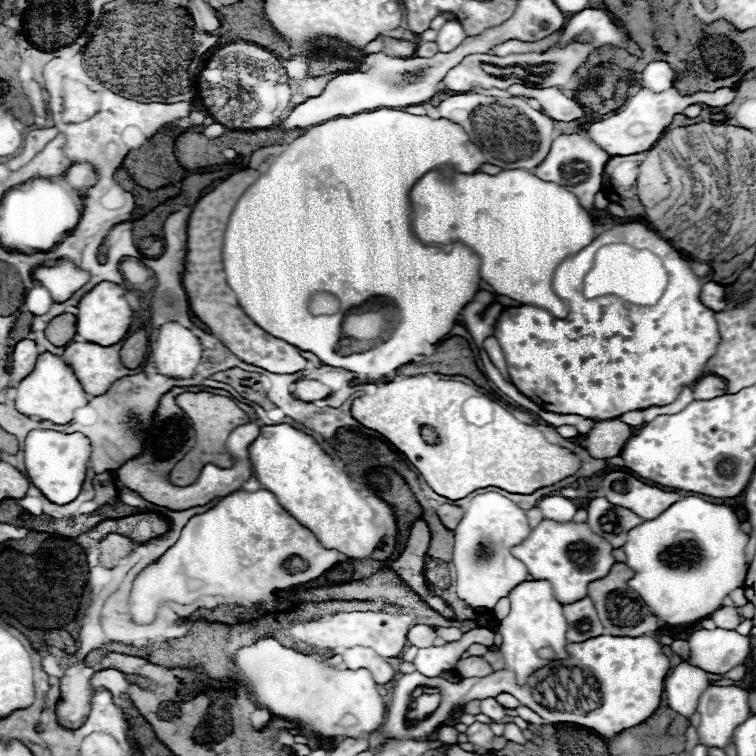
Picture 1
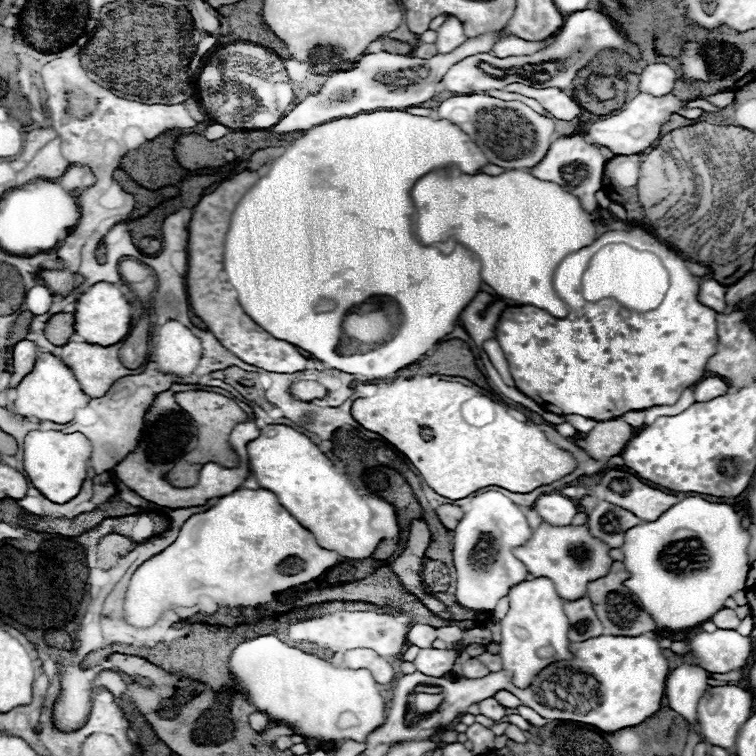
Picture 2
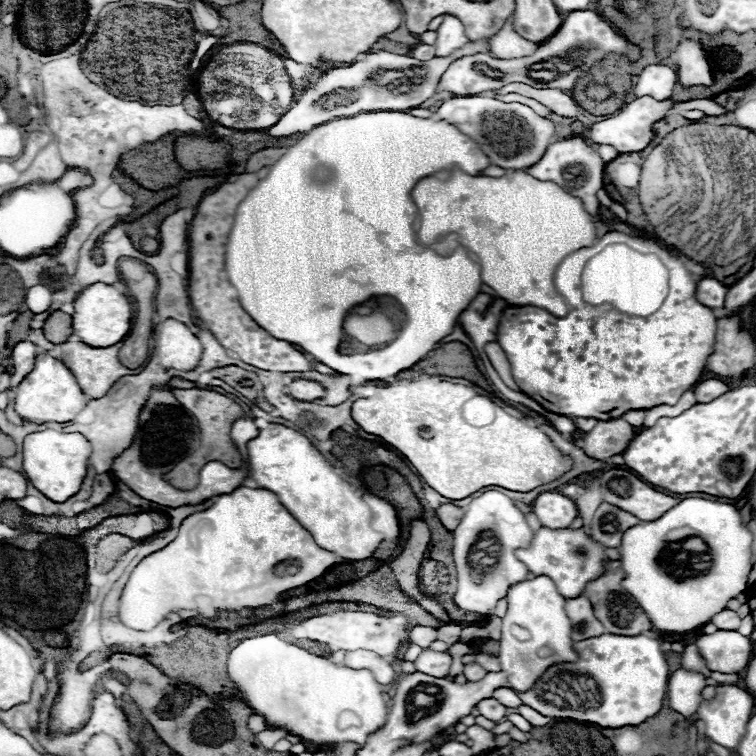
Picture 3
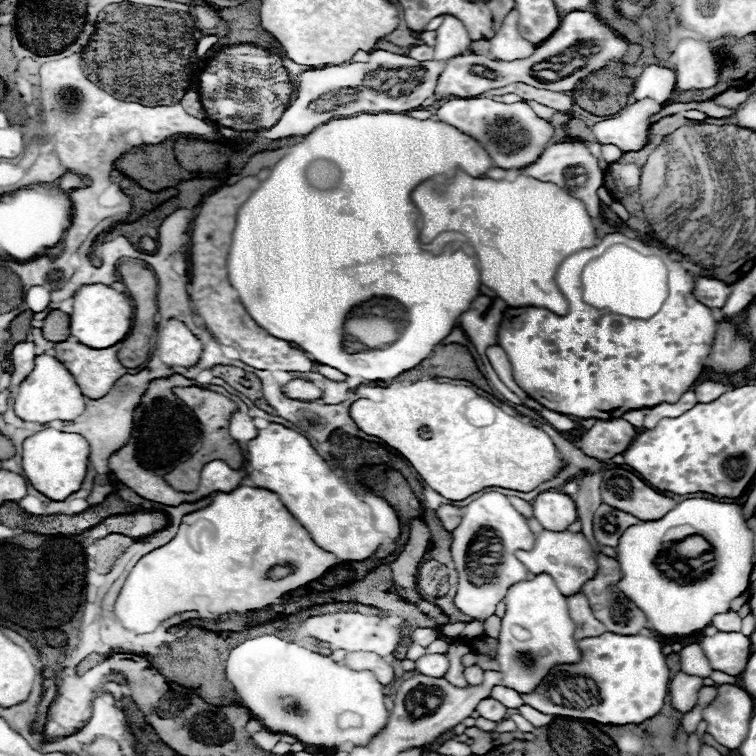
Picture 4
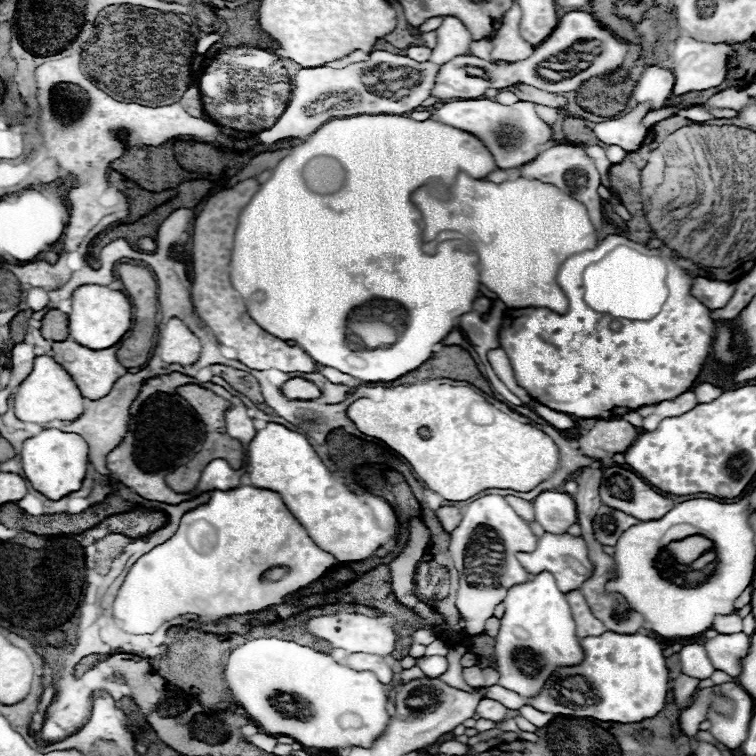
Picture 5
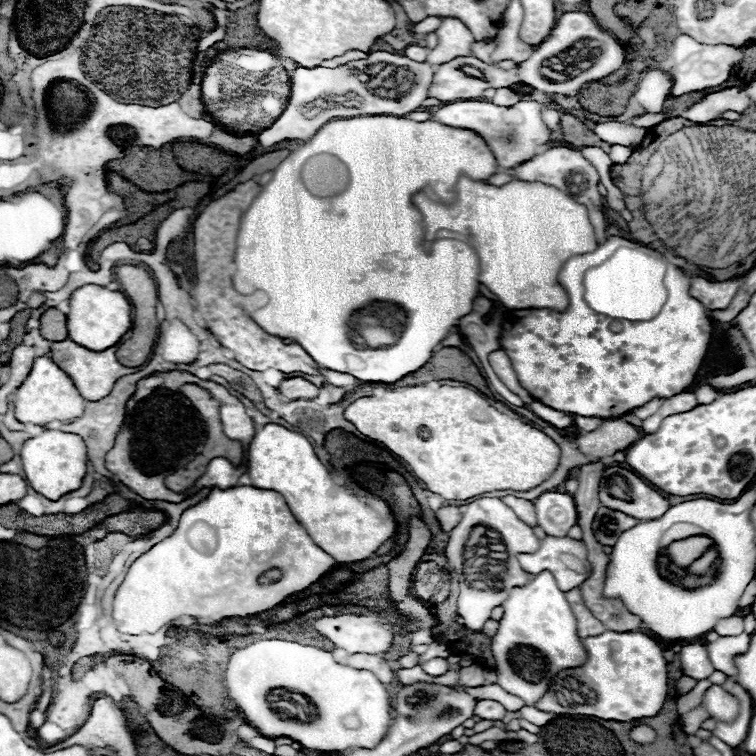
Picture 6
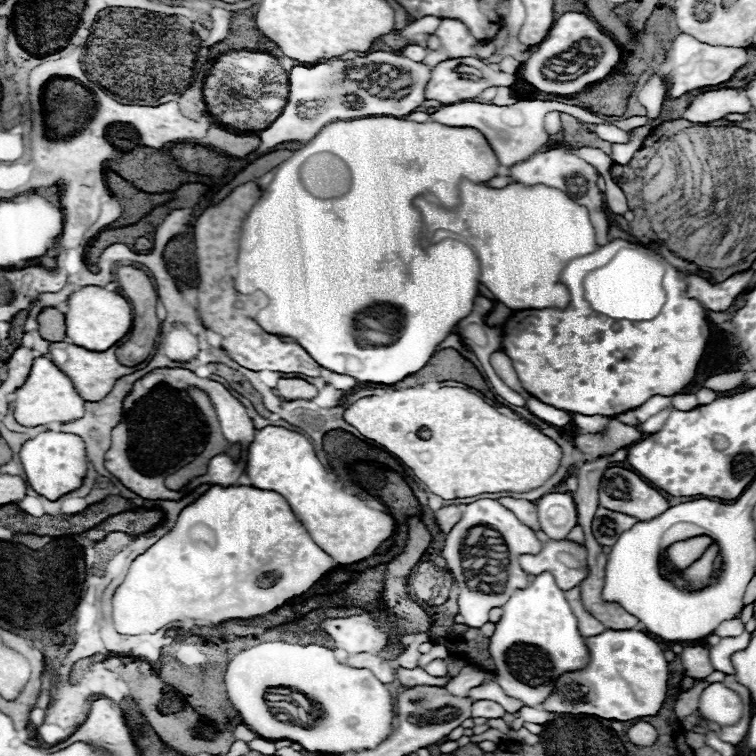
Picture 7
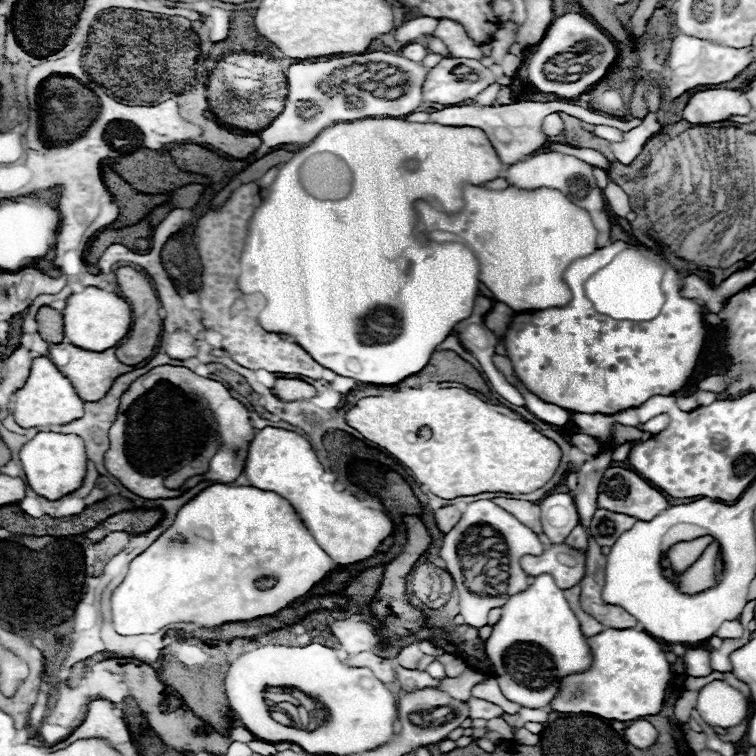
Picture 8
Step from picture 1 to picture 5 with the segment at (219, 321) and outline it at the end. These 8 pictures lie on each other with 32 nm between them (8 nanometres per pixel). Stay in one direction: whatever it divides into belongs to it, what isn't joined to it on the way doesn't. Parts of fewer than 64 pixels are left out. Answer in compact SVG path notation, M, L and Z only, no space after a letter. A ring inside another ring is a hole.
M248 178L244 182L238 182L234 188L224 190L220 194L214 194L208 198L204 210L194 220L194 282L192 282L192 300L198 316L204 320L206 328L212 332L212 336L224 344L236 350L238 362L252 370L268 370L276 368L282 372L318 372L316 362L296 344L288 344L286 340L280 340L276 336L270 336L266 330L262 330L246 312L246 306L238 292L232 288L230 282L230 256L234 248L234 234L236 234L236 220L242 212L242 208L252 200L252 196L258 192L260 184L254 178Z

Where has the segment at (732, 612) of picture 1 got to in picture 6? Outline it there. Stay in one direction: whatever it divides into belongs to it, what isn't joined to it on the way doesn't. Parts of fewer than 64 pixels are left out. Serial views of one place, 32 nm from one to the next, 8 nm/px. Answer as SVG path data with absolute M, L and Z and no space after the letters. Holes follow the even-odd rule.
M732 616L732 618L720 620L718 622L718 628L714 628L714 632L720 634L720 636L736 636L736 634L742 634L744 632L742 618L740 616Z

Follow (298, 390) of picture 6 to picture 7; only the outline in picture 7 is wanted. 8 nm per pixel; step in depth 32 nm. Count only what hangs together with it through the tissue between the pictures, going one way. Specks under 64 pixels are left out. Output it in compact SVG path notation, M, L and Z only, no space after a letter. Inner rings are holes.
M280 378L276 384L276 394L284 400L310 400L318 390L300 378Z

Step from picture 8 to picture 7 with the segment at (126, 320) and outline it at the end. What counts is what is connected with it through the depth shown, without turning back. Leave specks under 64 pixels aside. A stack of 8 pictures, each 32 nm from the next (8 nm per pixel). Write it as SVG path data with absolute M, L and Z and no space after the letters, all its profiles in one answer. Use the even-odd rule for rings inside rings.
M84 286L80 292L74 292L68 298L68 312L64 314L64 322L66 342L72 342L86 350L102 352L126 336L132 326L132 308L128 300L118 292L108 292L98 286Z

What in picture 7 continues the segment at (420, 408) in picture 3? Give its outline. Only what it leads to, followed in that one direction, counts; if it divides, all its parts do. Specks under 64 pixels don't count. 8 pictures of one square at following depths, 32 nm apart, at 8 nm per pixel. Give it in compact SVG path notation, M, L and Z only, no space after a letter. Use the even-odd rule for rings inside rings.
M430 384L416 388L392 390L384 396L366 396L356 400L346 412L344 420L354 426L364 438L380 444L392 456L396 456L404 466L408 466L420 484L424 484L432 494L454 500L478 496L482 492L530 492L540 488L560 464L560 446L536 430L522 418L512 420L496 412L480 396L472 394L468 388L436 388ZM420 428L428 428L432 436L428 440L418 436Z

